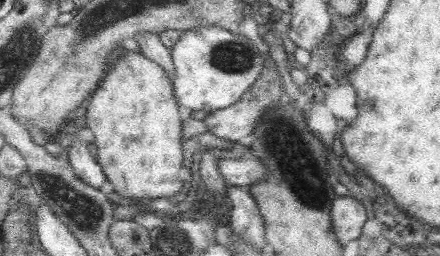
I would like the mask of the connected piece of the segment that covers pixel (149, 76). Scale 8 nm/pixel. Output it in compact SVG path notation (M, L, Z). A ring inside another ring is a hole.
M122 50L116 54L108 76L102 80L102 86L92 98L86 126L88 136L98 146L98 162L104 166L108 182L114 186L116 194L142 202L180 194L186 182L186 174L180 170L184 166L184 114L186 112L180 108L180 100L176 98L174 80L164 66L148 60L142 52Z

